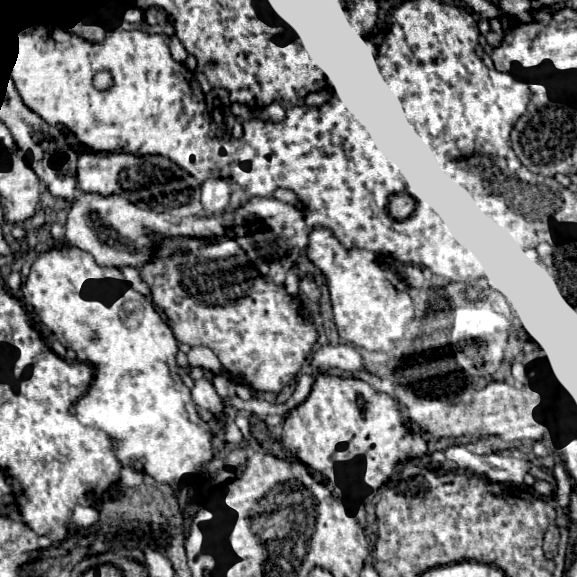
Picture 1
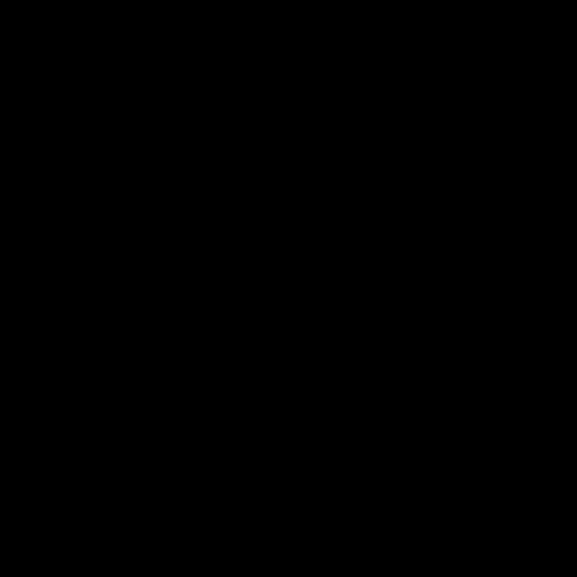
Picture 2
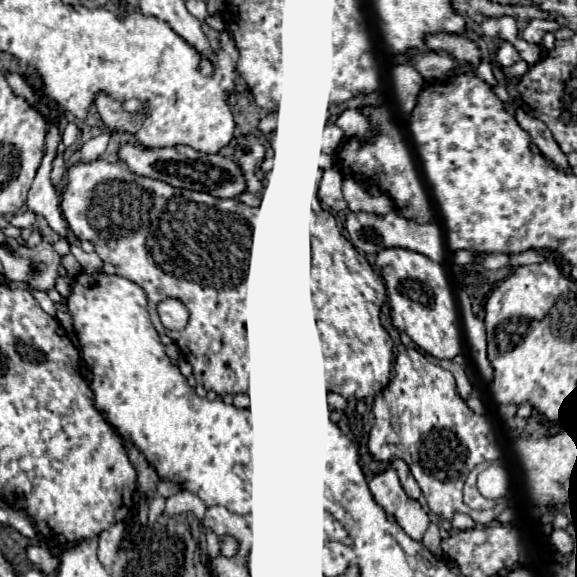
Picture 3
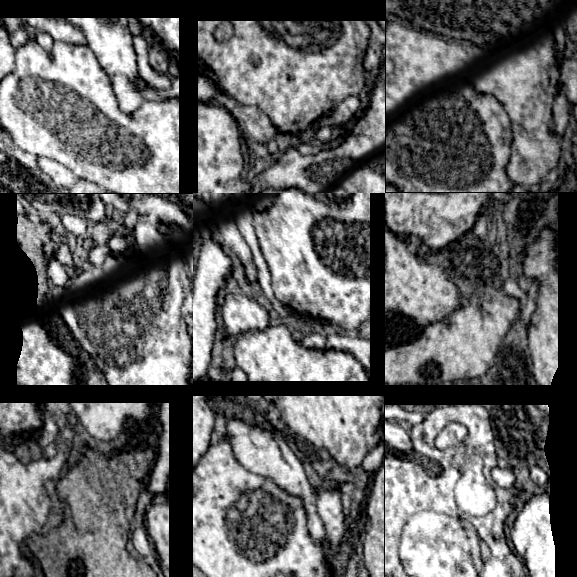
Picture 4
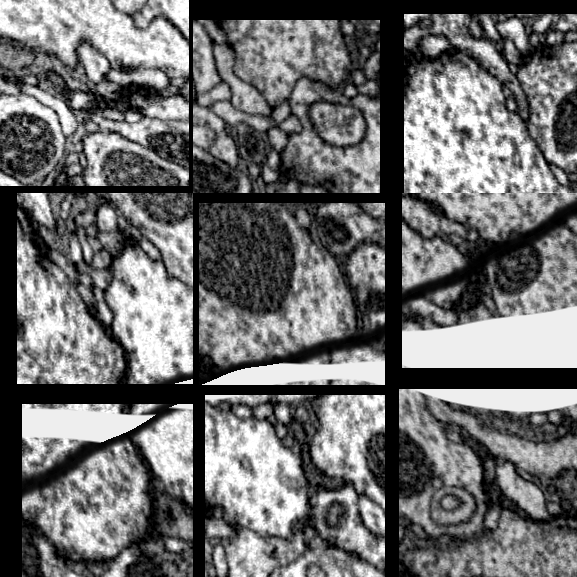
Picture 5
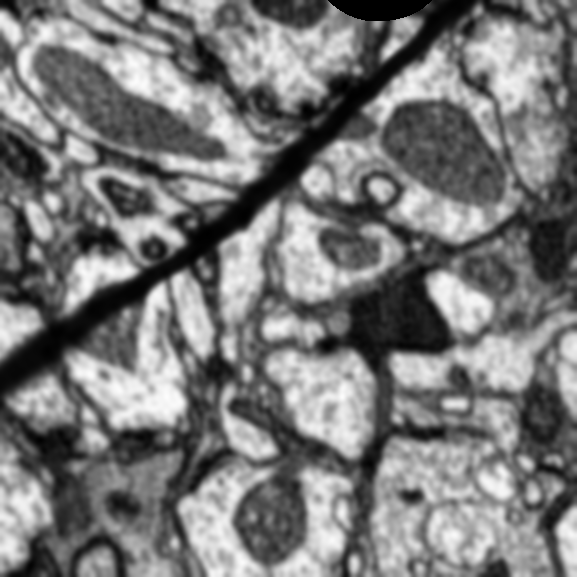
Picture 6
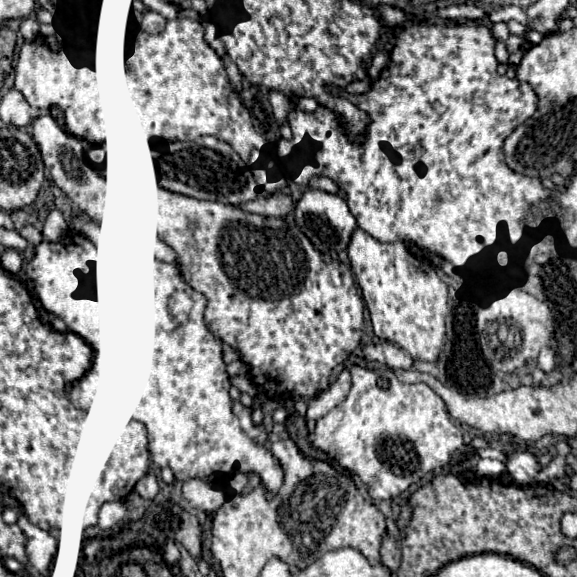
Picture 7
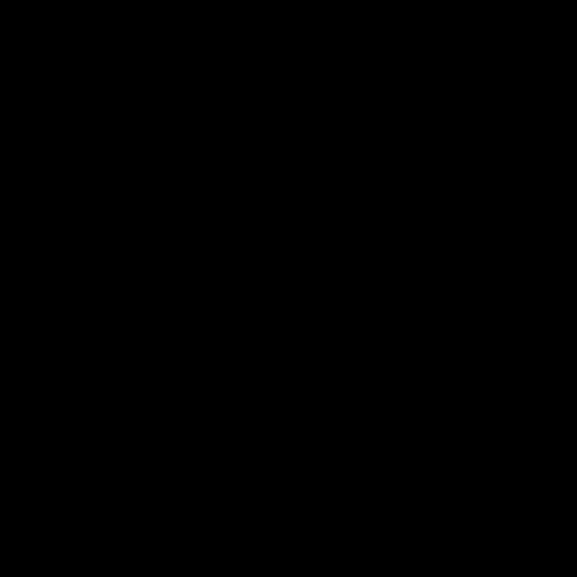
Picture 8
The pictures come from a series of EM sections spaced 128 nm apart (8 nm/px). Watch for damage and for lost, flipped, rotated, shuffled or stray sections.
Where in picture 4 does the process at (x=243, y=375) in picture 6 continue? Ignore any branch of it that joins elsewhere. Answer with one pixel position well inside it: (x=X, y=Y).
(x=240, y=313)

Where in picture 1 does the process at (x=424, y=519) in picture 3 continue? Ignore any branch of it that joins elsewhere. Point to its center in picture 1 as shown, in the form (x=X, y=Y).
(x=258, y=537)

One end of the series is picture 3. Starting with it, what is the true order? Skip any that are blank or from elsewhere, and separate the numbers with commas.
3, 5, 7, 1, 6, 4

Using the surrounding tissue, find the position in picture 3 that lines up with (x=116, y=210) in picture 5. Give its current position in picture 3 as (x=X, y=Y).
(x=68, y=229)

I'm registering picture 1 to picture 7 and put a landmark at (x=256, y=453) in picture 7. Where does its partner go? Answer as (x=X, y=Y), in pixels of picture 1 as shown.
(x=232, y=459)

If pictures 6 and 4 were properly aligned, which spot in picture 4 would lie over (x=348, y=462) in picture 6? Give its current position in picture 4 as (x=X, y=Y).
(x=352, y=474)

